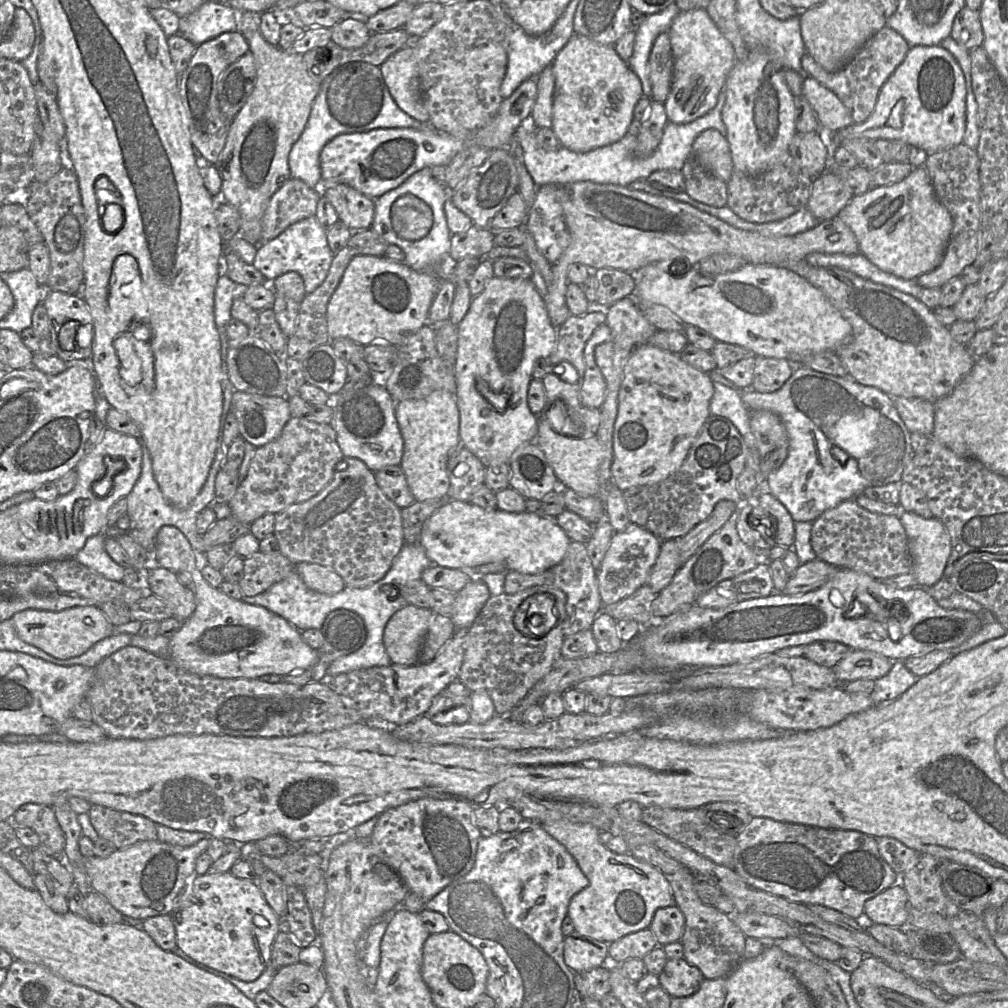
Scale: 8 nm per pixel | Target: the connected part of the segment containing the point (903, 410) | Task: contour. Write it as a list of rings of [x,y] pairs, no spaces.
[[[893,398],[897,412],[910,433],[931,436],[934,431],[934,403],[921,398]]]

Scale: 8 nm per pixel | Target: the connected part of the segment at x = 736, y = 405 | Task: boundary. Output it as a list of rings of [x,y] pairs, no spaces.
[[[719,382],[713,384],[710,414],[728,418],[740,433],[753,435],[750,428],[750,411],[743,401],[742,392],[736,387],[728,387]]]

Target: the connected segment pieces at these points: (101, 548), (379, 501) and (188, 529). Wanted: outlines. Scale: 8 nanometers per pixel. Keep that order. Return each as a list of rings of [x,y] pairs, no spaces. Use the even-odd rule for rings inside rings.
[[[116,525],[107,526],[103,533],[89,537],[74,559],[108,580],[121,582],[124,568],[118,565],[106,552],[105,539],[106,537],[117,538],[123,533],[125,532],[117,528]]]
[[[345,457],[335,466],[331,480],[317,495],[275,514],[274,535],[280,553],[293,564],[308,562],[333,569],[351,588],[366,588],[382,579],[405,544],[401,509],[382,492],[375,473],[363,461]]]
[[[142,439],[138,440],[139,442],[141,442],[142,446],[142,469],[136,484],[134,485],[132,491],[126,497],[126,514],[130,518],[131,529],[138,529],[139,531],[144,533],[144,535],[155,540],[157,533],[161,527],[174,526],[184,534],[184,536],[188,539],[196,556],[200,558],[201,563],[204,563],[203,560],[207,551],[205,551],[204,549],[202,535],[198,534],[197,532],[196,519],[200,512],[202,512],[206,507],[210,506],[215,501],[215,479],[217,473],[222,469],[222,466],[225,462],[226,448],[224,447],[223,456],[221,455],[220,451],[215,452],[214,460],[209,470],[208,478],[202,490],[192,501],[192,503],[184,509],[177,509],[170,505],[162,495],[162,492],[152,473],[150,453]]]

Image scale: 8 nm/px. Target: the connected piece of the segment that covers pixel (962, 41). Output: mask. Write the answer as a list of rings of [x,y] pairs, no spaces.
[[[964,7],[955,17],[950,36],[956,43],[968,50],[981,47],[984,42],[984,34],[979,10]]]

